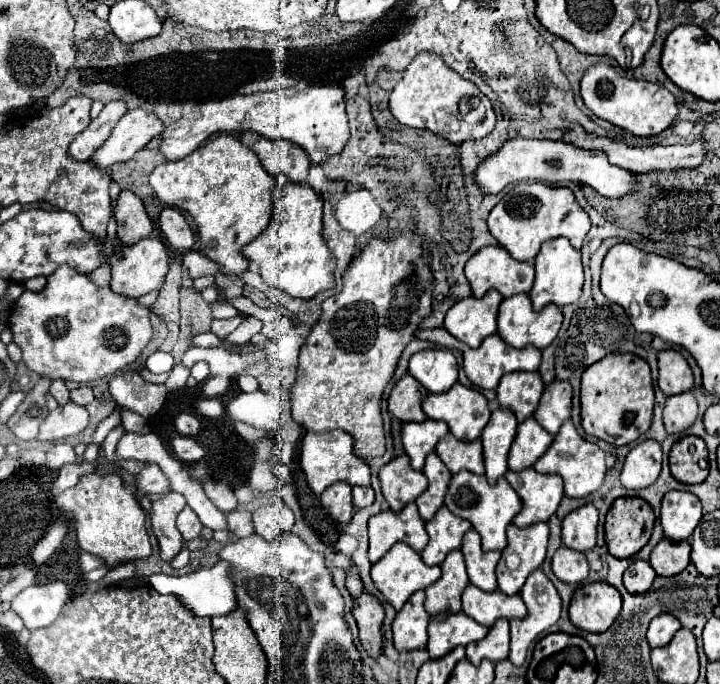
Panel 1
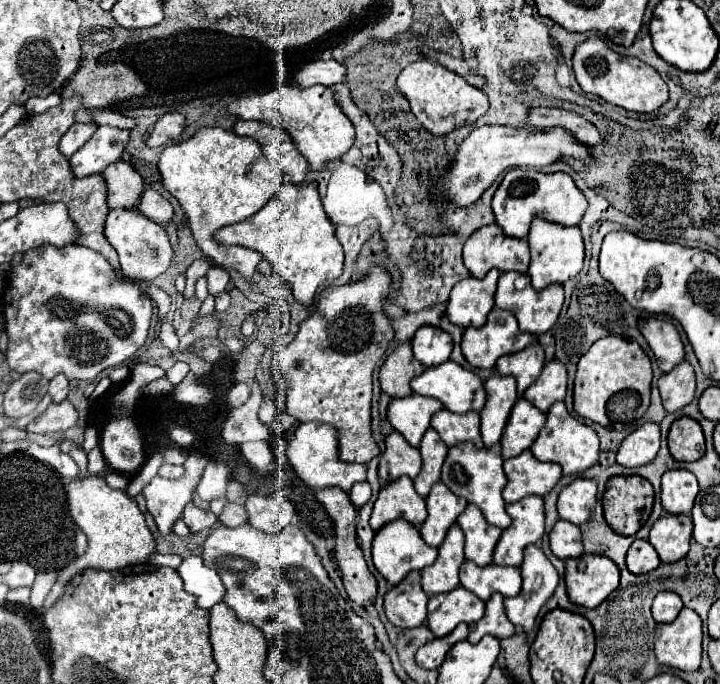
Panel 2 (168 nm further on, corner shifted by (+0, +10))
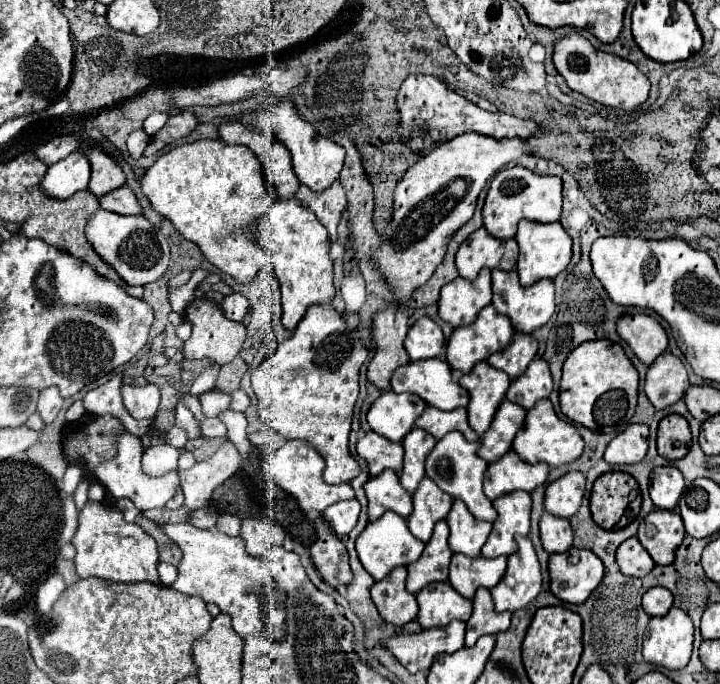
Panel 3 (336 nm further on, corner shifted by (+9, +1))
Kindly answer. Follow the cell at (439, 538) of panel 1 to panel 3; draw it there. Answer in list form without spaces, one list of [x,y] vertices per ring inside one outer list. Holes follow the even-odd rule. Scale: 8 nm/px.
[[[423,477],[421,485],[413,493],[413,513],[407,517],[411,533],[427,543],[431,539],[435,523],[447,517],[451,503],[453,499],[445,491],[429,481],[429,477]]]

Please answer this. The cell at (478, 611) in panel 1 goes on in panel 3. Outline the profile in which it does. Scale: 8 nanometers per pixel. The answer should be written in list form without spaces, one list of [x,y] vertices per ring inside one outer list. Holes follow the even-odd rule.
[[[455,553],[449,567],[449,583],[467,599],[473,599],[479,587],[493,589],[507,569],[507,557],[465,557]]]

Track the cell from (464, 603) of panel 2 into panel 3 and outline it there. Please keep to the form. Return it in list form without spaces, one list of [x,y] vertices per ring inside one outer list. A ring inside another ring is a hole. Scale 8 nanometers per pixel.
[[[447,581],[421,589],[421,593],[417,593],[417,603],[417,619],[423,629],[445,627],[453,619],[467,621],[471,617],[471,601],[461,597]]]

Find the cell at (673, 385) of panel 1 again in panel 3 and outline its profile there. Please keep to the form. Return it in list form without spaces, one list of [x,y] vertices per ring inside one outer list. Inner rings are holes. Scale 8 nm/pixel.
[[[627,313],[621,317],[621,321],[617,321],[617,333],[645,365],[651,365],[655,357],[667,349],[665,329],[645,313]]]

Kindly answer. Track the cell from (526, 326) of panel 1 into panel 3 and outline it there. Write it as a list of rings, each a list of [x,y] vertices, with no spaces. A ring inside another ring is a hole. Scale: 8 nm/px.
[[[493,269],[493,305],[499,313],[507,315],[513,323],[513,329],[519,333],[533,333],[541,325],[545,325],[555,311],[553,297],[553,281],[537,281],[537,285],[529,285],[529,289],[521,287],[517,271]]]

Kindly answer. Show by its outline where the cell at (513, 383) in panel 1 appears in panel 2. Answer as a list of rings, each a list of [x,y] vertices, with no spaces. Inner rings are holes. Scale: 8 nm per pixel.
[[[538,342],[530,344],[526,350],[502,356],[496,362],[496,372],[500,376],[514,376],[518,382],[518,396],[524,396],[526,388],[532,386],[532,382],[538,380],[540,372],[544,368],[544,350]]]

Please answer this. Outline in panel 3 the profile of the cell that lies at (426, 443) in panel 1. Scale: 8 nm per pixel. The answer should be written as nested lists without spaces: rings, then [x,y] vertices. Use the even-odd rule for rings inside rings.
[[[381,393],[367,411],[371,429],[389,441],[401,441],[413,427],[415,419],[423,413],[425,401],[413,393]]]

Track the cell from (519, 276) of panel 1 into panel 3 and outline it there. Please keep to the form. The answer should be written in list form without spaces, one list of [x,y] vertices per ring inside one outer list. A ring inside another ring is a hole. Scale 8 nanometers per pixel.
[[[487,229],[473,231],[459,247],[455,255],[455,263],[459,269],[459,275],[465,279],[475,279],[479,269],[505,269],[511,271],[517,265],[517,241],[507,239],[501,241],[487,233]]]

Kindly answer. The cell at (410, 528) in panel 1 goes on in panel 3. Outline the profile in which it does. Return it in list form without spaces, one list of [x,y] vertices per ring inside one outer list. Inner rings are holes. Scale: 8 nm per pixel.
[[[385,469],[385,473],[365,481],[363,489],[369,499],[369,521],[379,519],[385,511],[395,511],[401,517],[409,517],[413,511],[411,495],[401,487],[393,469]]]

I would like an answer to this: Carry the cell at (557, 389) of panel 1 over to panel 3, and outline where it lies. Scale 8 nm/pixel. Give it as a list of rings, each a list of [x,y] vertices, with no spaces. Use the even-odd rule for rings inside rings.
[[[535,359],[521,377],[511,381],[507,399],[525,409],[531,409],[539,399],[549,397],[551,391],[553,391],[553,379],[549,365],[543,359]]]

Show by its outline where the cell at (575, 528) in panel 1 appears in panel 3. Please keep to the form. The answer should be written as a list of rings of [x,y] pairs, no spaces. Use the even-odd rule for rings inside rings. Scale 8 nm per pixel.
[[[569,471],[547,485],[545,511],[559,517],[571,517],[579,511],[583,493],[585,493],[585,475],[581,471]]]

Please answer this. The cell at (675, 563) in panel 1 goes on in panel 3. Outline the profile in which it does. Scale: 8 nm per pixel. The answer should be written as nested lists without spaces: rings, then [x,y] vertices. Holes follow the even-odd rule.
[[[665,509],[651,511],[639,525],[637,539],[651,553],[657,565],[669,565],[675,559],[675,551],[685,535],[681,515],[677,511],[665,513]]]

